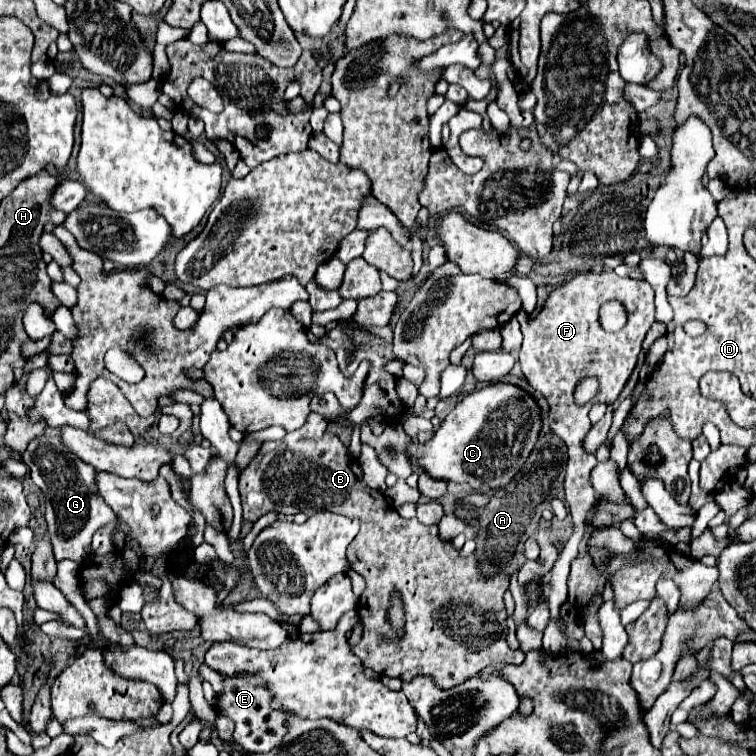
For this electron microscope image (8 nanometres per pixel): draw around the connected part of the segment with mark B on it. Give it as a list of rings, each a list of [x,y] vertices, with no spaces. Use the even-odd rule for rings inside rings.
[[[310,414],[302,428],[288,432],[278,442],[266,442],[262,446],[254,462],[242,472],[238,484],[244,520],[256,522],[262,514],[268,512],[304,512],[310,516],[320,510],[360,518],[362,528],[356,540],[352,540],[348,546],[348,562],[366,580],[366,590],[358,598],[356,606],[364,634],[356,646],[350,646],[350,650],[364,662],[364,666],[372,668],[378,676],[400,678],[402,682],[410,682],[416,676],[430,676],[440,690],[450,690],[474,676],[478,672],[478,664],[520,664],[524,660],[524,652],[512,650],[506,642],[508,614],[504,606],[504,592],[510,586],[508,574],[482,574],[478,568],[476,554],[460,556],[460,550],[456,550],[450,540],[442,540],[438,536],[438,526],[426,526],[416,518],[402,518],[382,492],[372,490],[362,482],[360,464],[348,454],[346,446],[336,436],[330,436],[326,432],[326,426],[328,424],[322,416]],[[392,588],[400,588],[408,612],[408,628],[402,636],[402,642],[398,642],[398,638],[392,638],[394,632],[386,622],[386,610],[390,606]]]

